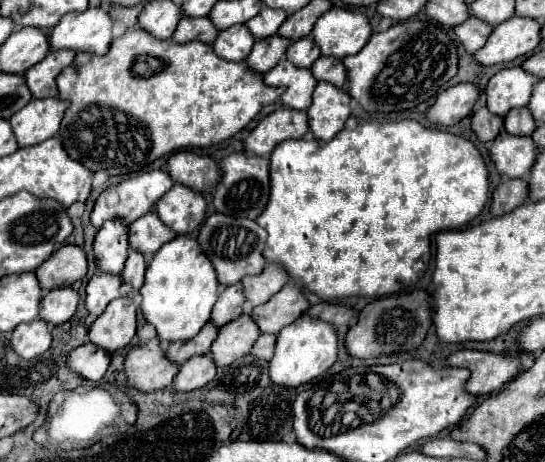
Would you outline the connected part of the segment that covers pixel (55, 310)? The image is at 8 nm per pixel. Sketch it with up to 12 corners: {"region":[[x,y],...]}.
{"region":[[54,288],[42,298],[40,316],[64,324],[76,314],[80,294]]}

